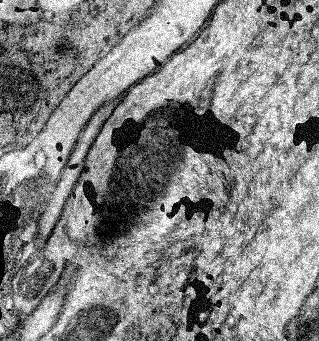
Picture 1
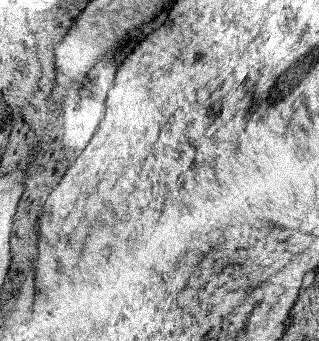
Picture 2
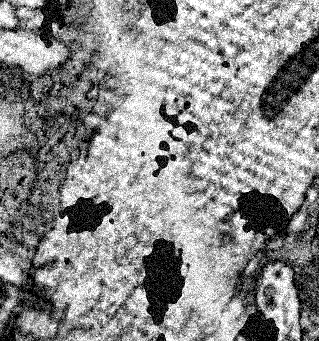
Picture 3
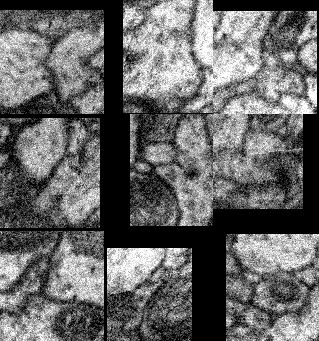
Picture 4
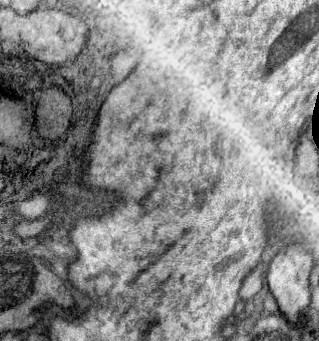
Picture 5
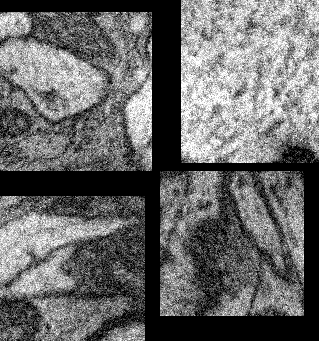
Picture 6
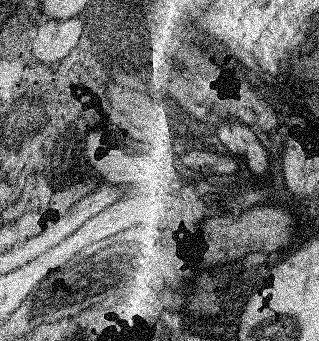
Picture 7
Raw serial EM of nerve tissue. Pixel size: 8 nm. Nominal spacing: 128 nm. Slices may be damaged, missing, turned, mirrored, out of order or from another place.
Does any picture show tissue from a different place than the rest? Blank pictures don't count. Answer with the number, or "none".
4

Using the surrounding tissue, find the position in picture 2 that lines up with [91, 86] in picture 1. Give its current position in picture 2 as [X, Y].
[54, 94]

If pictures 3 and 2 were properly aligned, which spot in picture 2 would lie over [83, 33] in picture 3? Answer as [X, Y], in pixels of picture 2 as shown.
[40, 46]

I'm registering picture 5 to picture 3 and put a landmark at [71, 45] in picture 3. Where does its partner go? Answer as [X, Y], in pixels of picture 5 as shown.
[69, 20]

